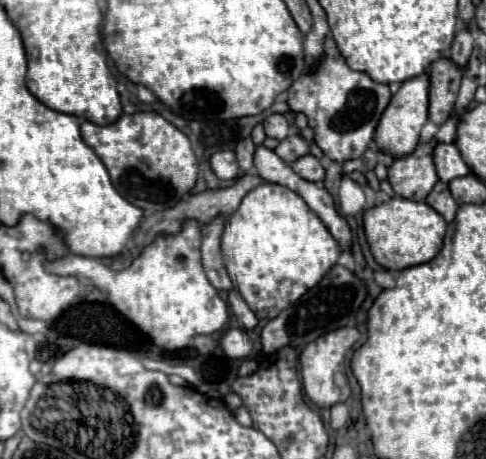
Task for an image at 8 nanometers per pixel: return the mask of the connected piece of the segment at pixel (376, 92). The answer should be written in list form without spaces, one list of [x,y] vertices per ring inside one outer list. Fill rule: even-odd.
[[[333,37],[325,41],[325,61],[313,71],[301,75],[289,89],[289,107],[293,113],[305,113],[309,127],[315,131],[315,143],[333,161],[357,159],[373,143],[373,133],[381,113],[389,105],[391,91],[383,83],[375,83],[367,73],[351,71],[339,53]]]

